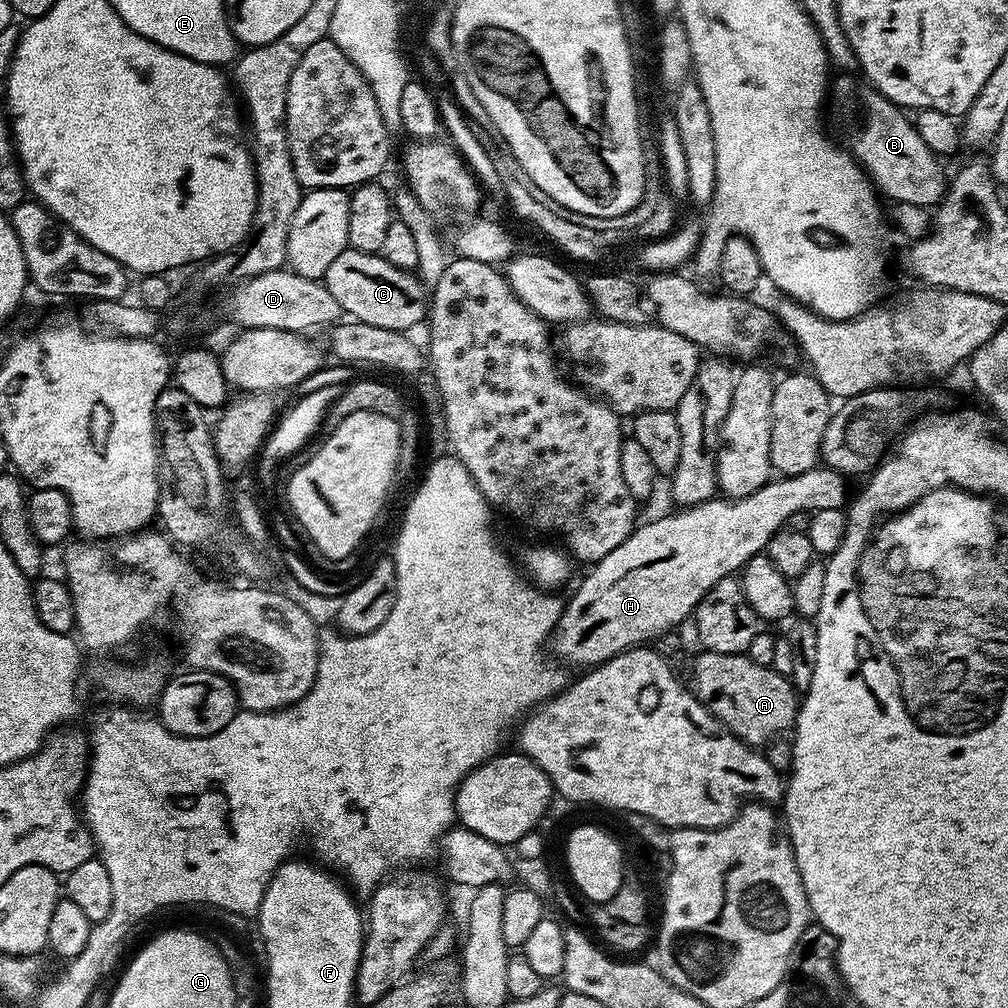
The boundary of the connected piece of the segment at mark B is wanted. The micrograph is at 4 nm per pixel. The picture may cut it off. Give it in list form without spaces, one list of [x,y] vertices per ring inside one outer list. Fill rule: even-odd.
[[[840,74],[830,84],[830,108],[832,104],[833,110],[836,111],[837,122],[844,124],[844,132],[848,135],[846,141],[848,151],[859,162],[868,179],[876,185],[876,191],[881,197],[889,196],[889,201],[897,204],[910,202],[914,206],[927,209],[939,205],[946,191],[946,176],[944,180],[944,172],[940,169],[941,161],[938,156],[929,146],[926,146],[926,142],[922,140],[915,123],[905,109],[892,100],[887,100],[877,88],[873,88],[863,79],[860,79],[861,81],[856,79],[860,78],[852,74]]]

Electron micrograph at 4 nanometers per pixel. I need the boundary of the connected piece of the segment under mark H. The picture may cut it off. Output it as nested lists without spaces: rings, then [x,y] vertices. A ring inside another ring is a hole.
[[[817,466],[797,476],[773,479],[750,496],[713,498],[701,504],[681,507],[676,510],[680,512],[660,516],[649,524],[641,523],[630,534],[630,538],[626,538],[626,542],[618,546],[618,550],[610,550],[606,558],[591,565],[587,569],[588,577],[577,586],[572,597],[567,597],[564,613],[552,629],[551,655],[569,669],[587,670],[598,664],[605,664],[628,648],[647,645],[652,642],[648,640],[666,635],[671,628],[678,627],[687,616],[689,619],[695,613],[702,598],[706,598],[708,591],[718,581],[739,573],[750,558],[761,555],[775,532],[787,525],[790,514],[843,509],[850,500],[847,482],[849,481],[843,472],[827,466]]]

